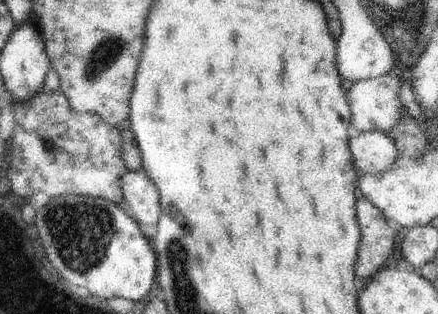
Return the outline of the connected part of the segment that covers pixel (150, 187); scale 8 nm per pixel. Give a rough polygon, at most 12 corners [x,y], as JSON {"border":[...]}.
{"border":[[144,170],[120,180],[123,205],[138,224],[156,226],[160,194]]}

